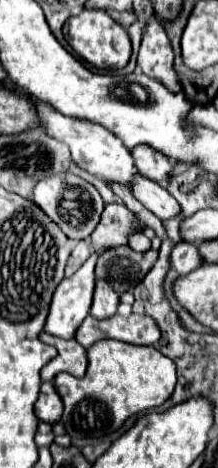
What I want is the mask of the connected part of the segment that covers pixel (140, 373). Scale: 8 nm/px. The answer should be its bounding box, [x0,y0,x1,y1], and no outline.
[53,339,175,439]

